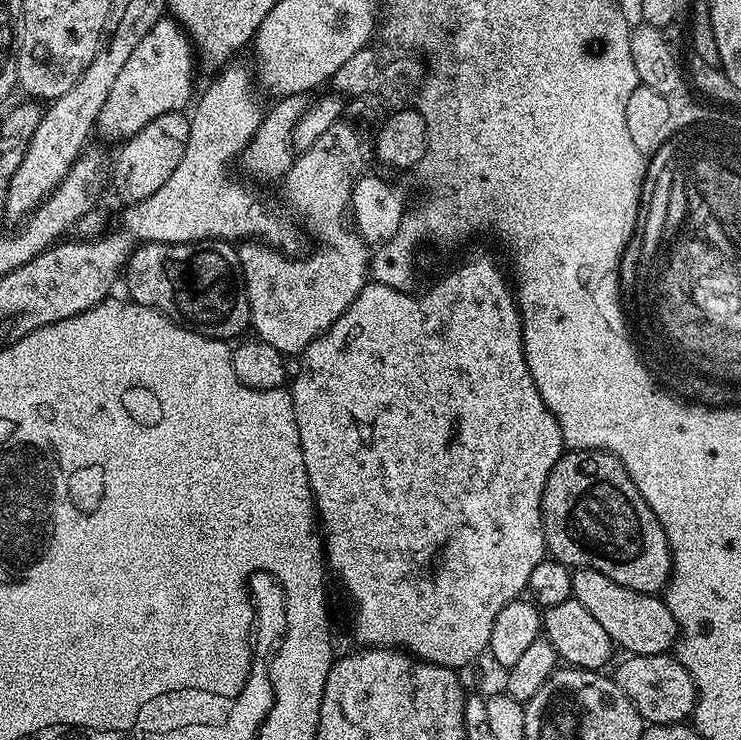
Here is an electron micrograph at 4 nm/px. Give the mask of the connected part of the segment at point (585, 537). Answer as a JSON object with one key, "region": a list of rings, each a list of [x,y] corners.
{"region":[[[581,448],[565,451],[558,463],[551,468],[540,503],[544,519],[544,542],[547,551],[563,564],[573,569],[589,567],[630,590],[663,593],[668,577],[672,575],[672,551],[664,528],[658,522],[654,510],[642,498],[634,486],[630,474],[614,454],[597,448]]]}

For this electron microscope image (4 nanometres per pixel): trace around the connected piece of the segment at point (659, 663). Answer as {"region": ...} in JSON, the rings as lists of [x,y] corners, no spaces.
{"region":[[[658,653],[653,656],[625,655],[614,671],[616,685],[630,698],[638,714],[648,724],[678,724],[687,721],[696,708],[694,678],[675,655]]]}

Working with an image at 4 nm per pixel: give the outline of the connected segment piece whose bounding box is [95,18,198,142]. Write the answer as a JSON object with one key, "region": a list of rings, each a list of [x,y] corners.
{"region":[[[171,18],[154,22],[150,34],[138,42],[130,59],[122,65],[118,78],[114,78],[114,87],[110,89],[106,102],[102,102],[95,131],[101,132],[108,140],[123,142],[138,134],[146,122],[154,122],[158,114],[184,112],[194,100],[192,71],[197,71],[197,68],[198,57],[187,32]]]}

